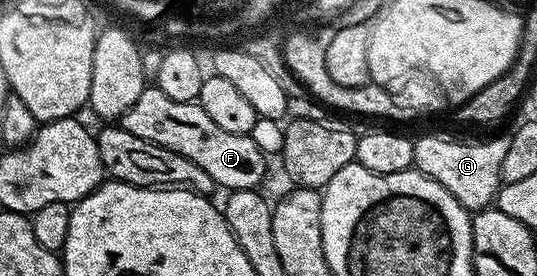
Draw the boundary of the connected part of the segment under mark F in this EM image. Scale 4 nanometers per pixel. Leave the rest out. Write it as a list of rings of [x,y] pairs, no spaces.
[[[154,84],[148,85],[141,96],[137,96],[137,104],[123,114],[121,124],[125,132],[133,132],[133,136],[141,136],[141,140],[169,148],[185,156],[185,160],[193,160],[193,164],[198,164],[213,176],[216,187],[223,189],[224,186],[227,192],[256,189],[267,170],[268,159],[261,148],[253,144],[250,134],[224,132],[209,120],[205,108],[201,108],[198,101],[169,100],[169,96]]]

